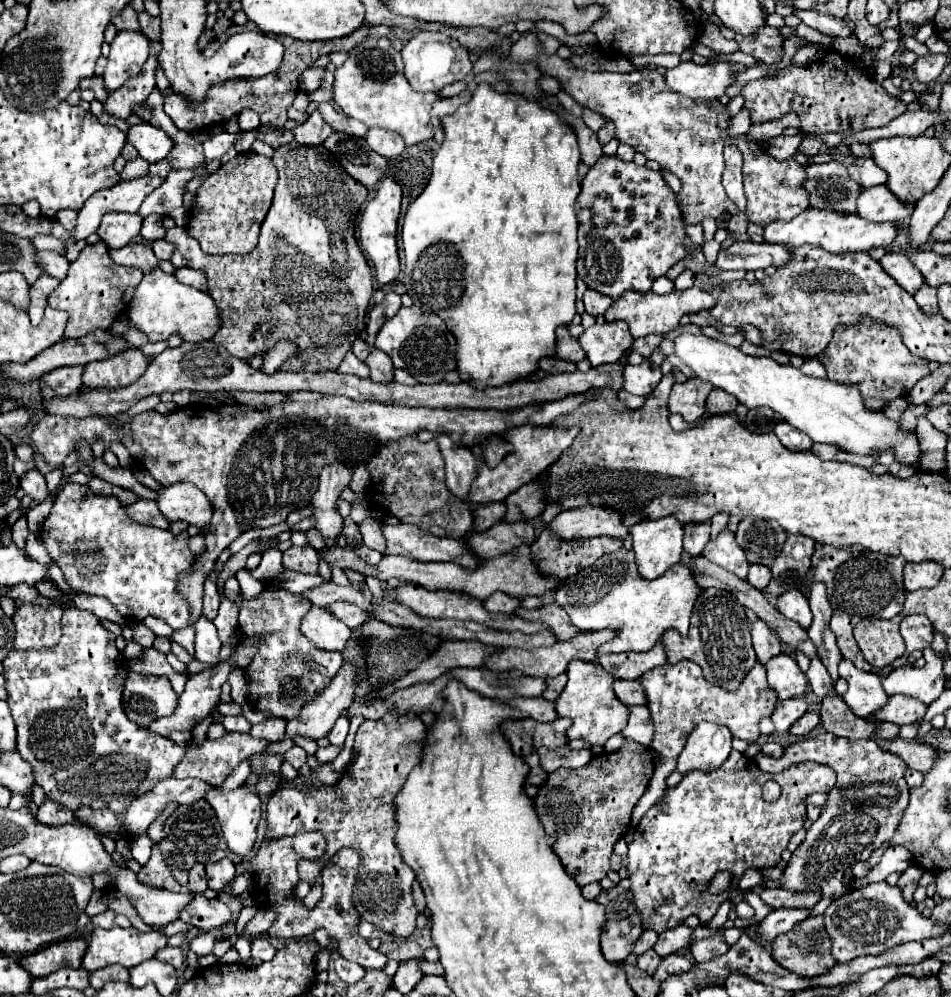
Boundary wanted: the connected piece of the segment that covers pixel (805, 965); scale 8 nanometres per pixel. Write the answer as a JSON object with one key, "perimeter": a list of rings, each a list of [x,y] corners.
{"perimeter":[[[812,916],[804,922],[800,922],[800,926],[794,926],[790,932],[776,936],[776,940],[772,942],[772,948],[774,948],[774,958],[782,968],[786,968],[798,976],[804,976],[804,978],[820,976],[836,964],[836,960],[832,958],[832,952],[830,952],[832,940],[824,928],[824,916]]]}

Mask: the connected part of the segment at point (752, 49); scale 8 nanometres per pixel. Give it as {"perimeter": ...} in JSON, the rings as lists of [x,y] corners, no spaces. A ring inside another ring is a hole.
{"perimeter":[[[764,26],[764,30],[756,34],[756,38],[744,38],[742,34],[738,34],[736,42],[740,44],[742,52],[754,56],[756,60],[764,64],[778,64],[784,56],[784,50],[782,50],[784,36],[780,34],[778,28]]]}

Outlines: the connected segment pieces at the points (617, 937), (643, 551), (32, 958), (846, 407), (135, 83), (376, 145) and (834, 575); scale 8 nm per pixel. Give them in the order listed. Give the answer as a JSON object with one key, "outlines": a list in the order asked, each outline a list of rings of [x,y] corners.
{"outlines":[[[[632,914],[624,920],[610,920],[602,934],[602,948],[608,950],[606,960],[614,964],[622,964],[634,948],[634,942],[642,934],[642,922],[638,914]]],[[[674,516],[644,520],[630,528],[640,576],[660,578],[670,566],[680,562],[684,528]]],[[[64,940],[50,944],[34,954],[26,954],[20,958],[20,964],[32,978],[42,978],[58,968],[80,968],[82,956],[86,952],[84,940]]],[[[680,334],[674,342],[674,352],[696,372],[698,378],[704,378],[712,382],[714,388],[722,388],[736,396],[738,402],[748,408],[772,408],[794,428],[808,434],[812,442],[834,444],[842,452],[872,458],[880,456],[882,452],[892,452],[894,460],[902,466],[920,468],[922,450],[916,430],[904,430],[898,422],[886,418],[880,410],[868,408],[854,384],[842,384],[828,378],[812,378],[802,374],[802,370],[794,368],[792,364],[778,364],[770,356],[748,356],[730,344],[702,334]]],[[[152,42],[150,44],[150,58],[144,64],[144,70],[136,78],[130,78],[120,90],[116,90],[108,96],[108,100],[104,102],[104,110],[110,116],[126,120],[130,114],[134,114],[136,106],[146,102],[148,94],[154,90],[154,74],[156,74],[156,68],[158,68],[158,52],[160,52],[160,44]]],[[[370,128],[366,134],[366,142],[374,152],[378,152],[380,156],[386,156],[386,158],[396,158],[406,148],[400,134],[388,132],[384,128]]],[[[822,546],[814,552],[812,564],[816,568],[814,580],[820,580],[828,588],[828,600],[832,602],[832,620],[830,628],[836,634],[838,648],[846,660],[850,660],[856,668],[866,672],[874,672],[876,668],[864,660],[860,648],[852,636],[852,628],[864,618],[894,618],[904,604],[904,584],[902,584],[902,570],[906,560],[900,556],[882,556],[878,552],[870,552],[864,548],[848,546],[848,548],[834,548]]]]}

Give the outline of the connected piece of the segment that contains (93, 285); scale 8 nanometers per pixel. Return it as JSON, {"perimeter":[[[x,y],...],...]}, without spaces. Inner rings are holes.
{"perimeter":[[[104,242],[86,246],[80,258],[70,264],[68,278],[60,282],[60,286],[52,292],[52,298],[48,300],[52,308],[66,310],[70,314],[64,338],[82,338],[84,334],[96,328],[108,330],[116,320],[116,312],[122,314],[128,308],[128,302],[134,296],[134,288],[136,284],[140,284],[142,276],[144,274],[140,268],[120,266],[112,262],[108,254],[108,246]],[[116,304],[118,304],[118,310],[116,310]]]}

